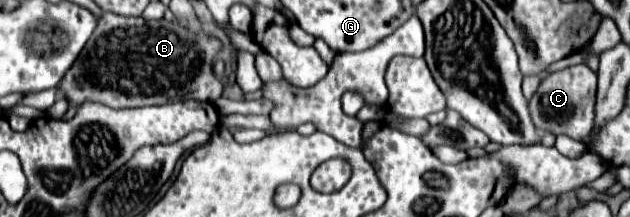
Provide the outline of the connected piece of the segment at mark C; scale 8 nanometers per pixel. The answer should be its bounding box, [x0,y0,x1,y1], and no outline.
[528,65,596,141]

